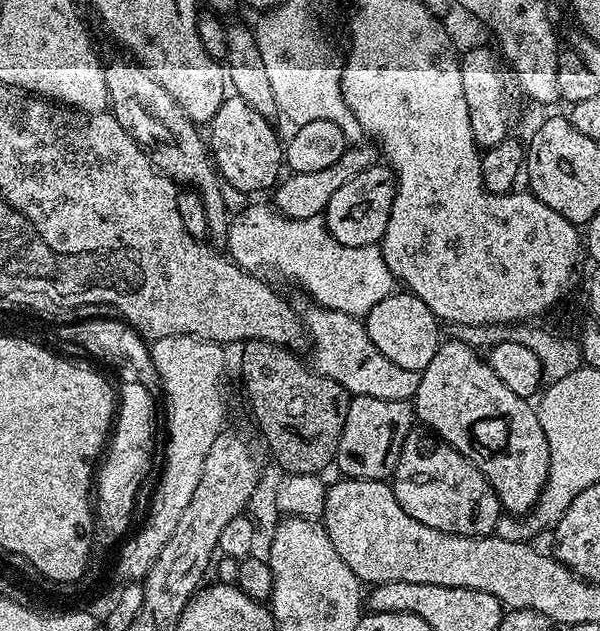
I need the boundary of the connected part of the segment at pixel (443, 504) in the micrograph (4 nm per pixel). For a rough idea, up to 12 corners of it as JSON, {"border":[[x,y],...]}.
{"border":[[428,430],[405,439],[391,483],[423,526],[491,536],[487,478]]}

